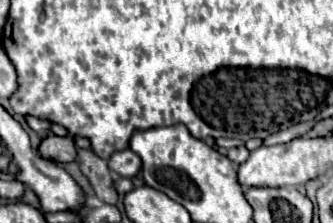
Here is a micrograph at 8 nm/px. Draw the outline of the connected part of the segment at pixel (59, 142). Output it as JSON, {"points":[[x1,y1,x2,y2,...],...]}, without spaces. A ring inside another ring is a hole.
{"points":[[46,137,38,147,40,157,54,163,70,163,76,159,76,147,70,137]]}

